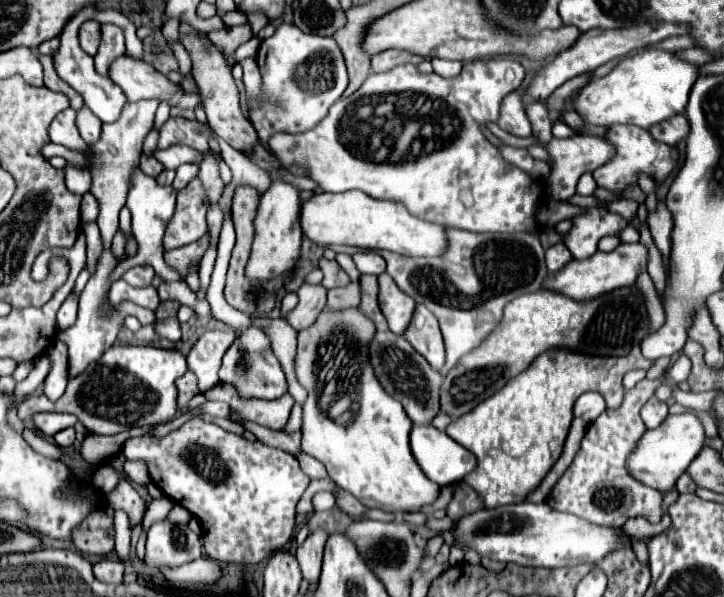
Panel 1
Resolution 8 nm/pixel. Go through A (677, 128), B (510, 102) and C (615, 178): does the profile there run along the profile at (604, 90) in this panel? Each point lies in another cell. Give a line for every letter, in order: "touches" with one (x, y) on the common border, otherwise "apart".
A: touches (665, 120)
B: apart
C: touches (629, 124)

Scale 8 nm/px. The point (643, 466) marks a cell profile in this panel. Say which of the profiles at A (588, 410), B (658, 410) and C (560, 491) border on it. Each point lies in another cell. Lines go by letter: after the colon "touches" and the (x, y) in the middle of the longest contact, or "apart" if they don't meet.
A: apart
B: touches (659, 425)
C: touches (632, 474)

